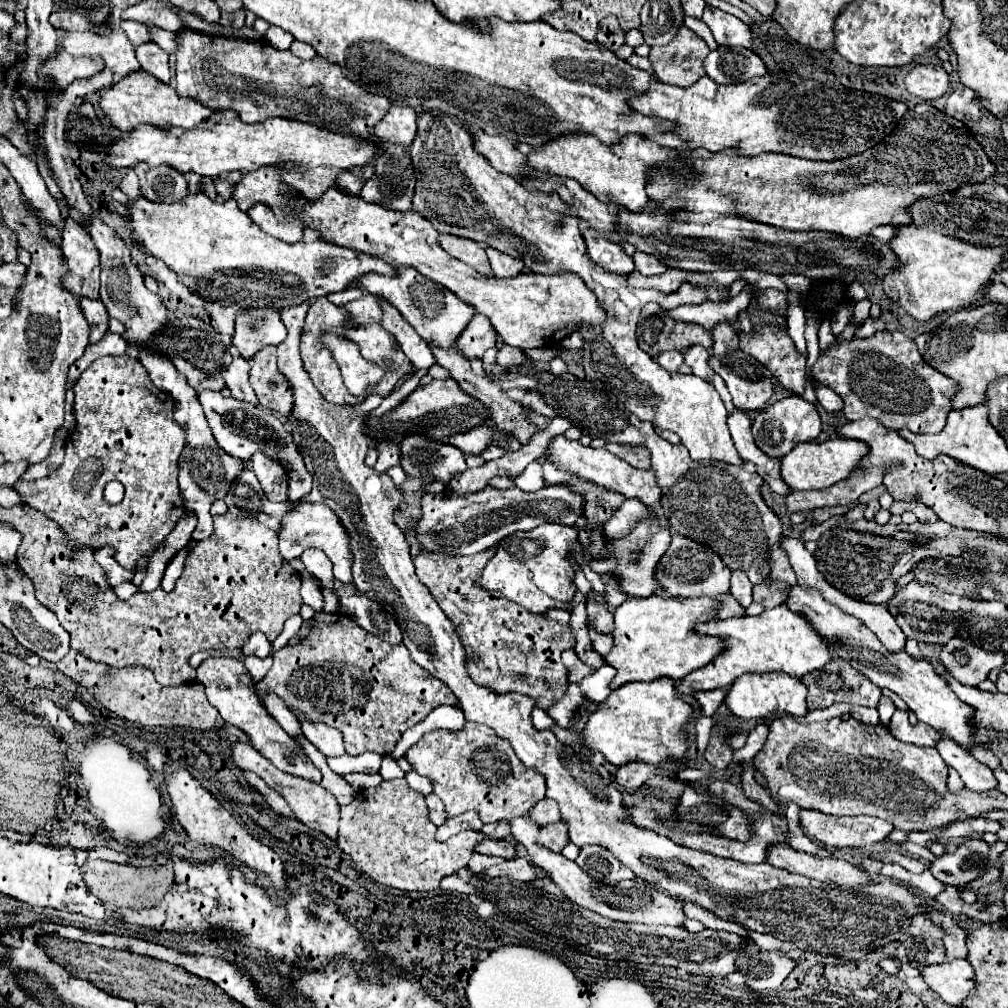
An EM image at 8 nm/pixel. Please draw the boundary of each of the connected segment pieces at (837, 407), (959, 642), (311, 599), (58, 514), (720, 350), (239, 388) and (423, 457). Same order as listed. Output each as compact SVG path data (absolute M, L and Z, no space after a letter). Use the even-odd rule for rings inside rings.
M813 385L813 387L815 387L815 393L817 393L817 401L829 413L841 413L843 401L841 401L841 397L837 397L837 393L833 393L833 389L825 389L825 385Z
M955 637L941 647L939 661L945 667L945 671L959 683L975 687L987 679L989 671L1003 669L1005 653L987 651L979 643Z
M303 579L301 597L303 597L303 603L305 603L305 605L313 607L315 611L323 611L323 593L321 593L321 589L319 589L313 581Z
M129 355L99 357L81 373L73 389L77 427L67 437L63 465L43 479L19 479L15 489L25 497L25 505L57 521L69 533L71 541L91 549L111 545L119 553L119 565L135 571L139 557L151 553L169 535L181 513L185 513L177 487L177 461L185 445L185 431L173 419L173 399L165 391L159 391L149 381L145 367ZM111 479L121 481L125 487L125 499L119 505L107 505L103 501L103 487Z
M725 323L717 325L713 329L713 355L721 357L729 351L737 351L739 349L739 335Z
M239 353L233 355L233 363L223 371L223 379L231 397L247 403L259 403L249 385L249 361L245 361Z
M415 433L403 439L399 465L407 477L431 475L441 483L449 483L457 473L461 473L461 467L467 467L465 453L459 447L425 437L423 433Z

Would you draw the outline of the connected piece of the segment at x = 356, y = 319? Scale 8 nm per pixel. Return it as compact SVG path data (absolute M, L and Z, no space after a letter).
M363 293L361 299L343 305L343 309L349 315L349 323L355 323L355 325L377 323L377 325L381 325L383 323L383 307L381 307L383 301L385 299L375 293Z

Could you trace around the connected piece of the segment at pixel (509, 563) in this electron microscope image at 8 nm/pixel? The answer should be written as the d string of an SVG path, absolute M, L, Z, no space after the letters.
M539 525L529 533L513 533L513 537L505 537L499 541L497 553L487 561L481 571L479 585L489 591L499 591L503 597L523 605L531 613L545 613L547 609L569 609L572 611L571 597L577 589L571 585L575 567L579 567L569 551L571 541L577 539L575 527L565 525Z

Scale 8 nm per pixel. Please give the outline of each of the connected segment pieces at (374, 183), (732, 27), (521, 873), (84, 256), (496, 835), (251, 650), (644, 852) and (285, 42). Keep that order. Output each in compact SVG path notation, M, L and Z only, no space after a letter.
M385 143L383 155L375 161L375 175L363 185L361 197L393 211L411 211L415 173L409 153L401 145Z
M705 5L703 21L709 25L709 29L719 45L741 45L741 47L751 49L751 31L741 19L737 19L729 13L723 13L717 7Z
M517 857L511 861L505 861L501 865L489 867L485 871L489 877L509 877L509 879L519 879L519 881L533 881L539 877L539 869L535 865L529 865L529 859Z
M67 217L61 233L61 251L69 261L65 289L77 297L99 297L99 253L89 233L71 217Z
M497 821L497 823L491 823L491 825L483 825L481 831L485 835L489 835L491 839L505 839L505 837L509 837L509 823Z
M257 631L253 633L245 645L243 645L243 655L257 655L257 657L269 657L273 651L273 643L267 639L265 633Z
M309 303L281 309L281 321L289 333L287 339L277 345L277 367L279 373L287 377L295 399L293 411L287 415L287 429L293 433L297 449L313 477L313 489L304 499L311 503L325 503L339 515L351 537L351 551L355 555L355 589L383 605L395 617L413 661L449 685L457 695L467 721L493 727L499 737L511 743L525 765L545 775L547 797L559 803L561 817L569 823L571 841L577 847L601 845L641 881L653 883L673 897L693 901L721 919L739 919L739 923L751 931L769 933L781 941L801 943L801 921L809 921L809 949L801 951L837 953L837 957L861 959L877 947L891 941L903 941L909 919L927 905L907 887L895 885L887 879L861 887L835 887L803 875L793 875L767 863L747 865L725 857L713 857L713 853L685 849L685 845L673 845L673 841L667 841L667 837L661 837L659 833L637 829L637 825L629 821L623 795L615 787L613 775L605 765L595 765L589 755L581 753L581 749L563 745L551 730L535 729L531 718L535 701L531 697L519 693L499 695L473 683L467 671L465 645L461 645L453 621L445 617L429 589L417 581L405 535L393 525L393 509L401 503L401 493L397 493L395 483L386 473L365 467L363 463L363 455L369 449L363 433L363 415L379 407L383 397L369 395L351 411L325 401L315 389L299 355L299 339L307 309Z
M271 25L265 35L265 41L276 49L289 49L291 33L285 33L281 27Z

